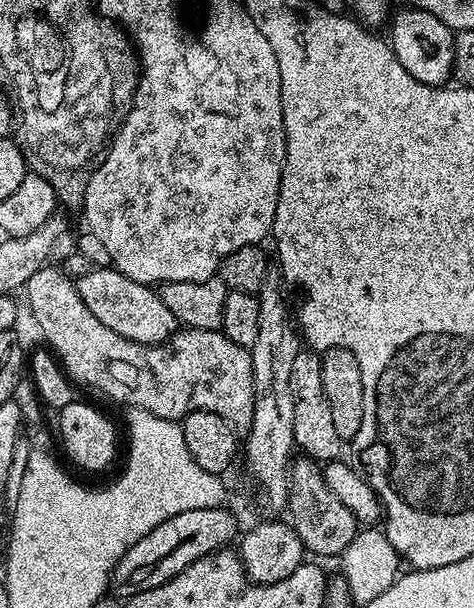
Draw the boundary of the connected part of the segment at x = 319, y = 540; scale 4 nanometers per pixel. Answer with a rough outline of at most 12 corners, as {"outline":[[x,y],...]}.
{"outline":[[314,459],[290,463],[289,521],[303,551],[340,556],[360,524]]}

